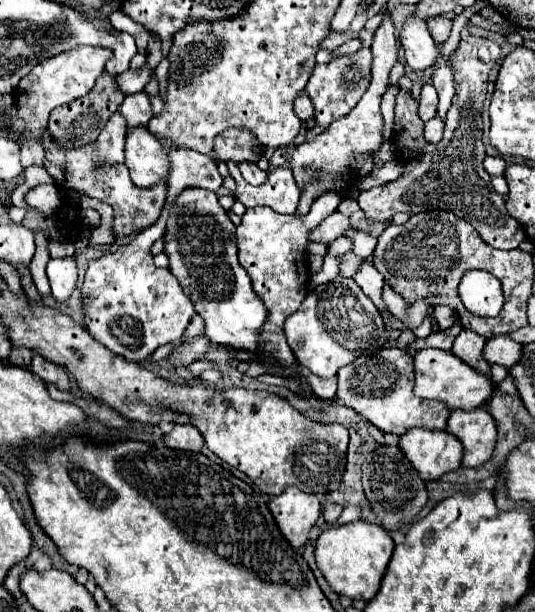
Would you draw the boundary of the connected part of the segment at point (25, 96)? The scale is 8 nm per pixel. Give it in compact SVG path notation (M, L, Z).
M78 46L70 52L58 54L54 58L48 58L32 68L28 76L24 76L16 88L16 102L18 102L18 116L26 120L26 128L30 134L30 140L24 140L22 144L22 168L28 166L42 166L44 162L44 148L38 142L38 134L46 130L50 112L66 102L72 102L84 94L90 92L96 78L104 72L104 64L110 60L110 50L104 48L92 48L92 46Z

